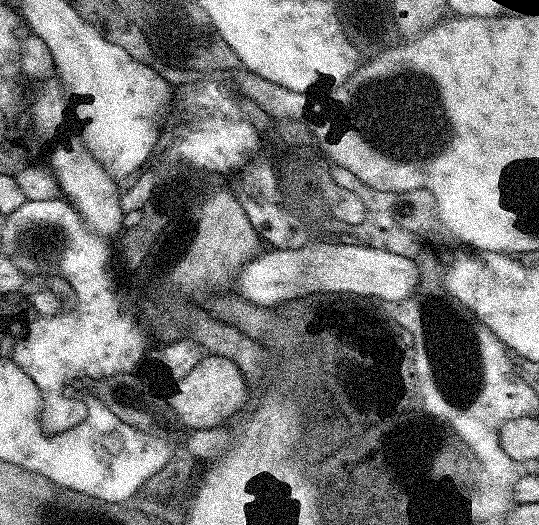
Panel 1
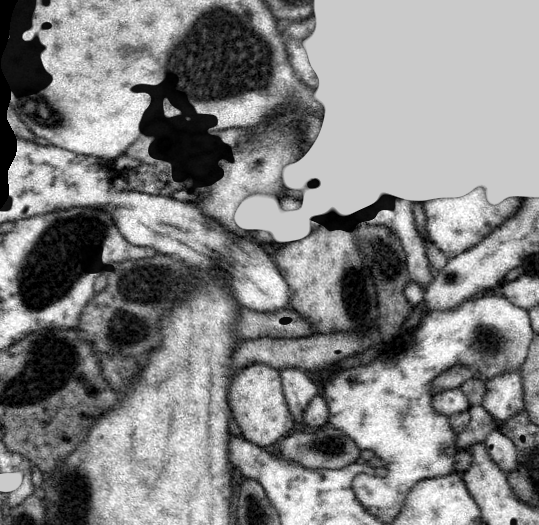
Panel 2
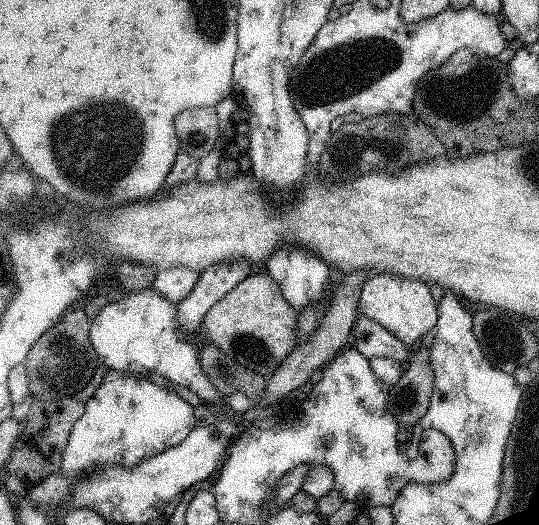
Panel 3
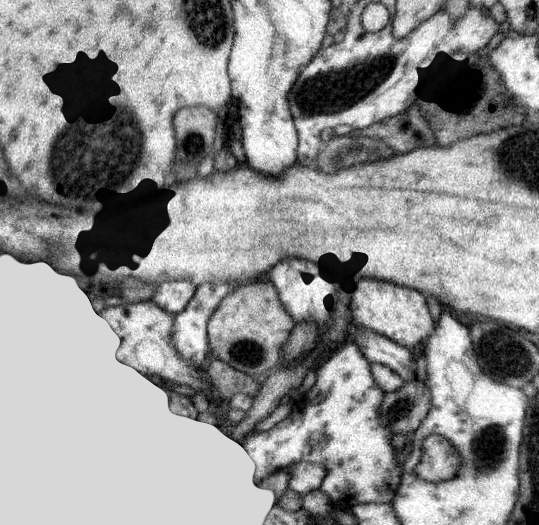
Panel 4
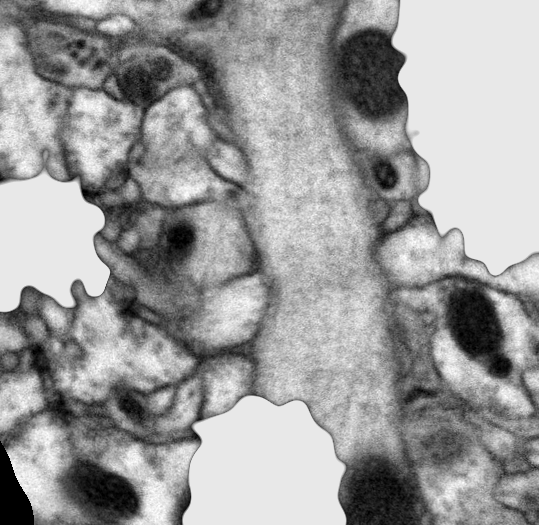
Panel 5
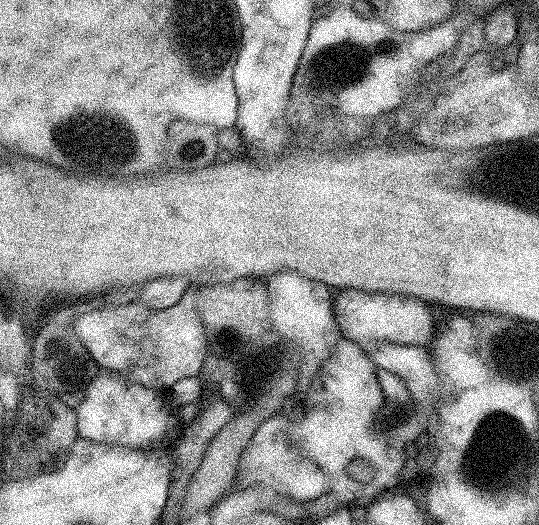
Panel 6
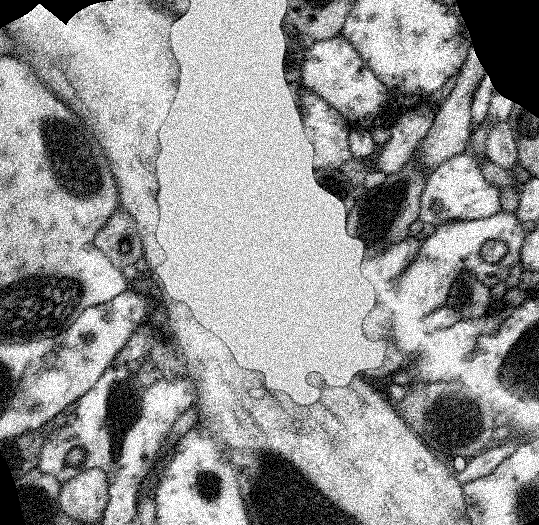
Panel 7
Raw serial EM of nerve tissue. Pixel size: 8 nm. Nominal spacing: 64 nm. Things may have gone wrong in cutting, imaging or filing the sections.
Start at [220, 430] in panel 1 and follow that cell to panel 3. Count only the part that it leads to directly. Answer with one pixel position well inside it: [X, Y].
[473, 406]

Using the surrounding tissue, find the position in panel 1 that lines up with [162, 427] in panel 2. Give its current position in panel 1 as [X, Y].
[278, 465]

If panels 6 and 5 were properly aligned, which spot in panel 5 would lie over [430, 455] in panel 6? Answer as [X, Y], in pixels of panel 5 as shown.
[89, 427]

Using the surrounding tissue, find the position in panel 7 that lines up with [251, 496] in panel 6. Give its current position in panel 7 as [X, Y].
[476, 161]

